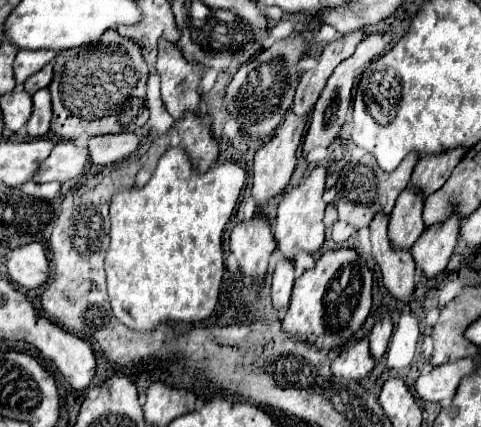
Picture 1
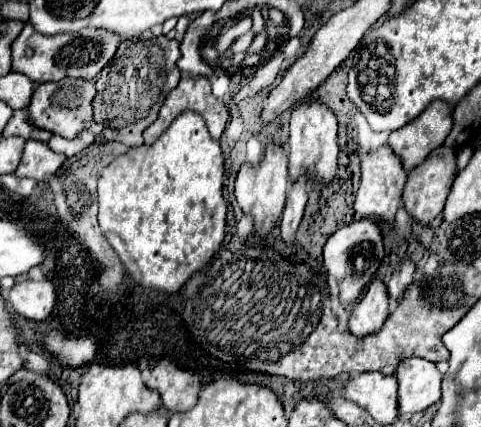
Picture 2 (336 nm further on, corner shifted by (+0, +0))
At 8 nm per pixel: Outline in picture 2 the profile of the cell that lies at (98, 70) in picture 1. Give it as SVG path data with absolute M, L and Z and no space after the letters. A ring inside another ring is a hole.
M64 79L60 83L44 83L36 85L32 99L28 103L28 121L34 127L46 129L50 133L62 135L62 137L76 137L82 129L86 129L92 121L92 99L94 99L94 81L84 79Z

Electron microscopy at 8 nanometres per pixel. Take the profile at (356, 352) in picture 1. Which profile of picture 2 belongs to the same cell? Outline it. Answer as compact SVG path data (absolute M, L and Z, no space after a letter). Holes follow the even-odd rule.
M372 279L366 293L354 305L350 313L350 331L356 337L376 333L388 317L388 291L382 279Z

